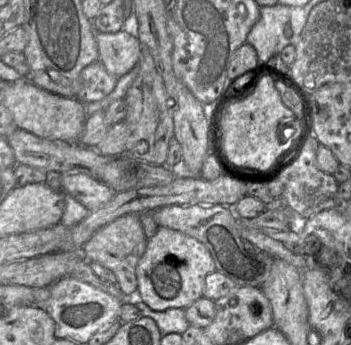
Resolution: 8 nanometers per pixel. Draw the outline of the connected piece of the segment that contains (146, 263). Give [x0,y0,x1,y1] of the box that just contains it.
[135,227,215,311]

